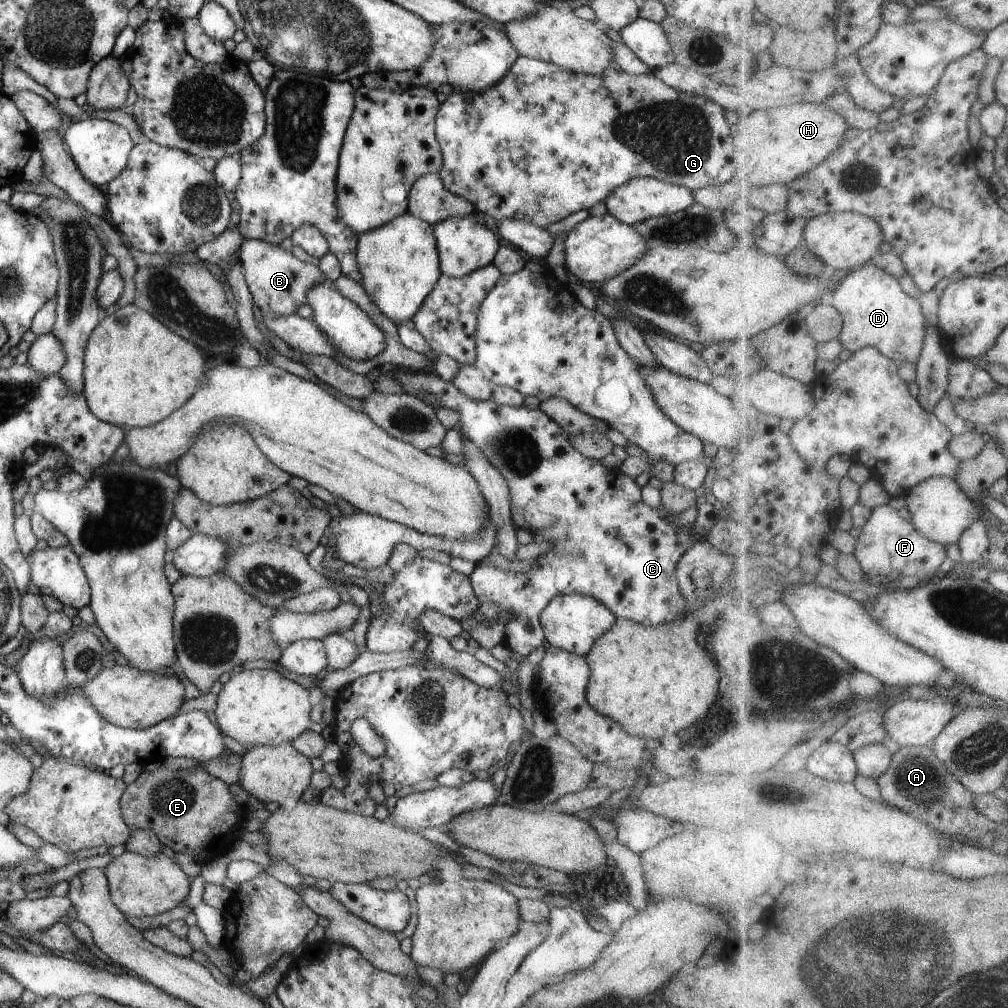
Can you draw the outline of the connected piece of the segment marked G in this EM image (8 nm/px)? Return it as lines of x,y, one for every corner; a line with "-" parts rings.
520,55
500,82
484,89
484,92
473,93
470,102
468,102
468,96
470,96
469,92
452,93
439,106
434,126
443,156
443,165
437,173
452,194
468,200
471,205
474,205
476,212
488,214
498,222
504,219
516,219
547,229
550,224
562,220
578,210
589,211
591,206
602,202
609,192
635,178
652,177
664,181
666,184
686,187
693,191
707,186
724,184
735,177
736,146
733,143
731,116
719,104
703,96
672,88
654,76
652,72
631,75
610,68
600,75
583,75
566,71
552,63

